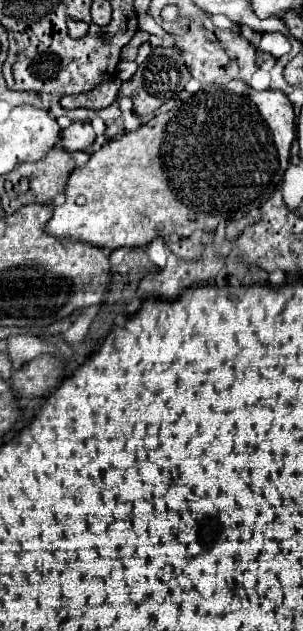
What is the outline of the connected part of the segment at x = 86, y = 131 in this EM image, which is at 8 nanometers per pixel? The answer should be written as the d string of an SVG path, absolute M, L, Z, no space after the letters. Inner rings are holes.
M73 122L69 128L61 132L61 142L67 152L77 152L93 144L95 132L89 122Z

